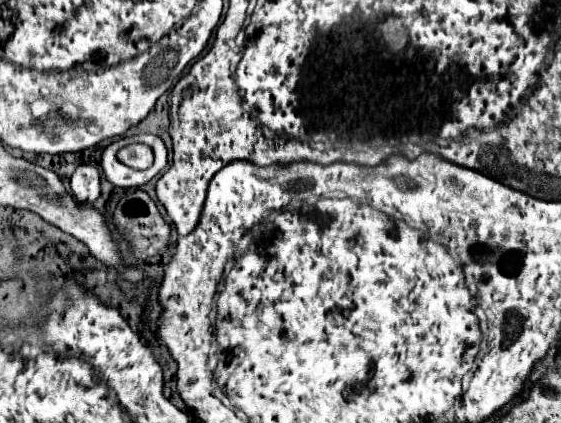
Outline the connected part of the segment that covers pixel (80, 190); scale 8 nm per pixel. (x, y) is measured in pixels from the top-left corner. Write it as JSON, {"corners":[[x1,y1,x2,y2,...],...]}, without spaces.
{"corners":[[80,165,70,179,72,195,78,203,92,203,100,195,100,171,90,165]]}

